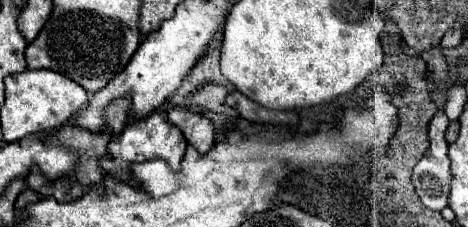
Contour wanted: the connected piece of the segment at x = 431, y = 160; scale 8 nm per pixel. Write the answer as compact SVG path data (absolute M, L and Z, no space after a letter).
M438 112L432 118L428 136L430 136L430 146L420 158L420 162L414 166L412 172L412 182L416 186L416 194L420 196L422 204L430 210L444 210L448 206L448 196L450 196L450 182L452 182L452 172L450 172L450 158L448 158L448 142L444 140L444 132L448 128L450 120L446 118L444 112Z

